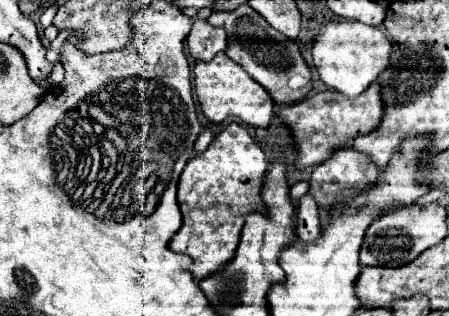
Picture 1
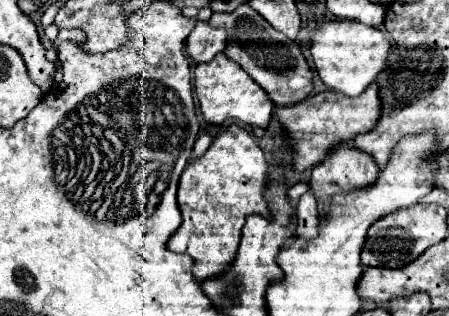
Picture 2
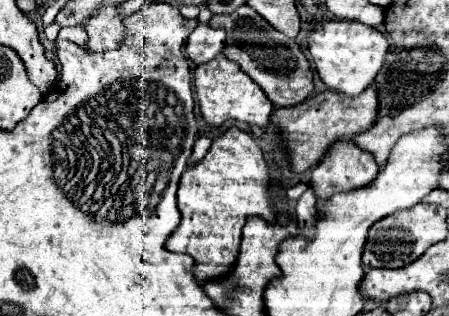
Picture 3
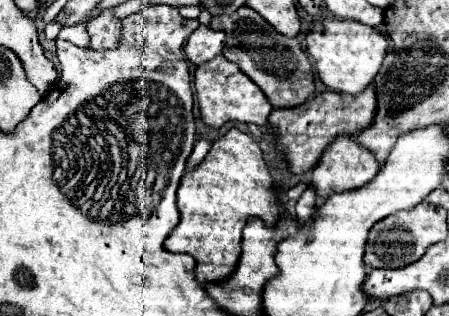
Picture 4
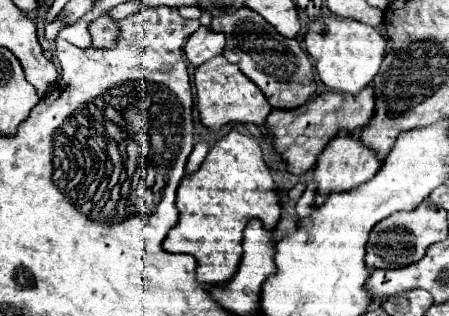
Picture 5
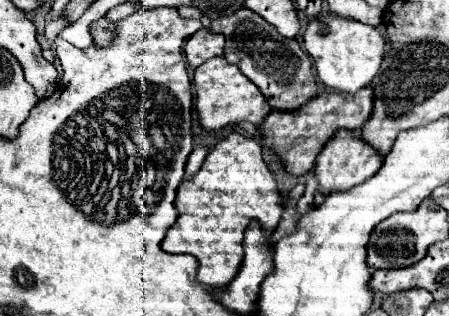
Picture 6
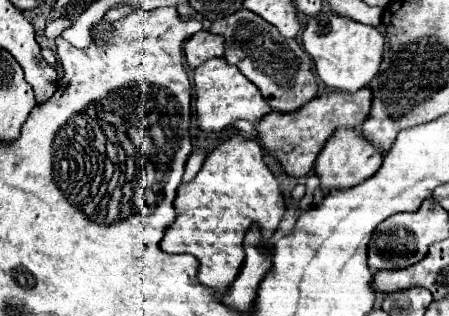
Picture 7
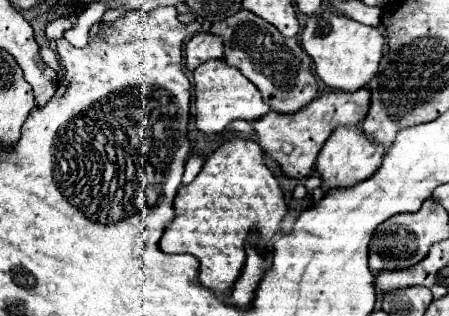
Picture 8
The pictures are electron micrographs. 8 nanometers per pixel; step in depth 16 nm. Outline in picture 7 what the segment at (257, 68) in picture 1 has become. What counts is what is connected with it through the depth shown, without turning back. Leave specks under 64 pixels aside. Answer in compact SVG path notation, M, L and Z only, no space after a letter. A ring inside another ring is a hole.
M246 8L234 12L232 16L214 20L210 26L212 34L220 34L226 40L224 58L228 64L240 68L240 72L258 86L264 100L278 112L294 112L316 96L316 76L312 72L310 56L300 48L296 40L286 40L272 28L272 24L260 20L254 12Z

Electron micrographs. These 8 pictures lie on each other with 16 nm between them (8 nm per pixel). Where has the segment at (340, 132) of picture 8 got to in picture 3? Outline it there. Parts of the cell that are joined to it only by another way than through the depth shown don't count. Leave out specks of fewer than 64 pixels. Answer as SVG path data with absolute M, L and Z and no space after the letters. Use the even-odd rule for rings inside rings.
M340 142L340 144L334 144L328 150L328 156L324 156L324 160L312 170L310 186L316 198L327 202L336 193L362 188L370 182L374 182L378 172L380 172L380 168L374 164L372 154L358 150L356 144L352 144L352 142Z

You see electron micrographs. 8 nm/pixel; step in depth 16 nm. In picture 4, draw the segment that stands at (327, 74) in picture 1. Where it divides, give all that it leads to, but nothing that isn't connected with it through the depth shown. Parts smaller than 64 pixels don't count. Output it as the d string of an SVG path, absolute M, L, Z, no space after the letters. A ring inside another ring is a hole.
M320 18L314 26L322 26L322 30L312 30L306 38L306 46L310 56L314 58L316 72L320 80L336 92L356 96L368 84L372 84L374 76L378 74L384 56L388 52L386 36L362 22L356 20L336 20L336 18Z

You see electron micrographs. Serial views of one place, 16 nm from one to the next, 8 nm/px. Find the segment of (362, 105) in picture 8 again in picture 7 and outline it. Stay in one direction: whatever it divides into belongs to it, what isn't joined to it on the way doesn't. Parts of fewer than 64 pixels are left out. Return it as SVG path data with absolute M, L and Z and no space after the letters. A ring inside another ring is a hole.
M362 88L356 94L326 92L322 96L316 96L296 112L286 112L286 114L270 112L256 126L256 130L262 146L266 146L280 160L280 164L290 176L304 176L312 170L316 156L320 154L328 138L336 132L336 128L360 128L368 118L370 108L372 108L370 88Z

